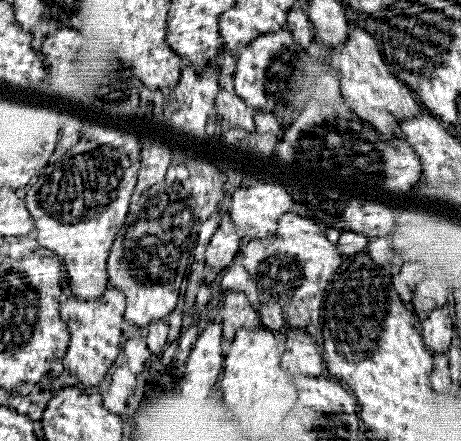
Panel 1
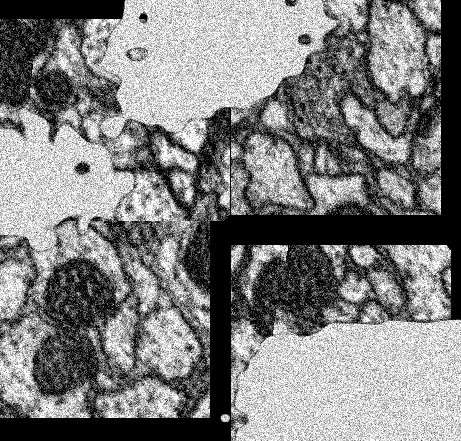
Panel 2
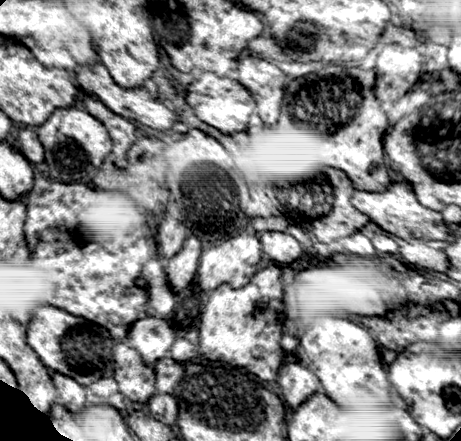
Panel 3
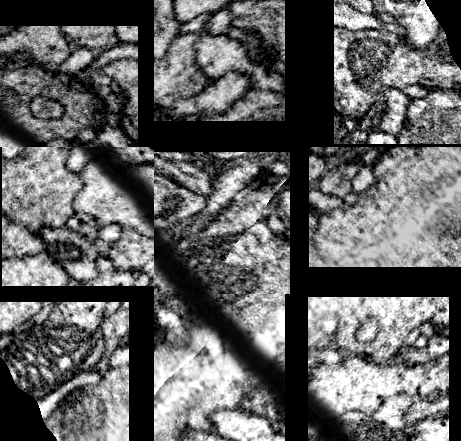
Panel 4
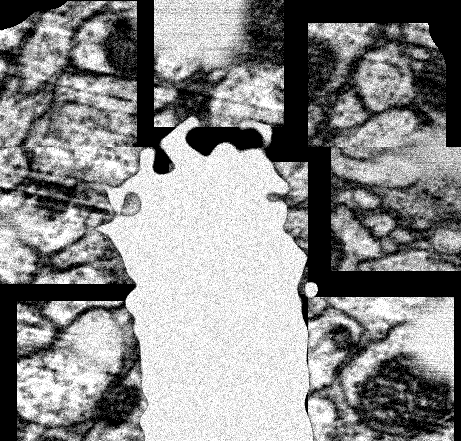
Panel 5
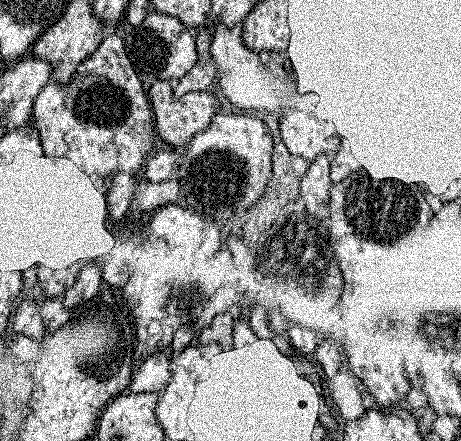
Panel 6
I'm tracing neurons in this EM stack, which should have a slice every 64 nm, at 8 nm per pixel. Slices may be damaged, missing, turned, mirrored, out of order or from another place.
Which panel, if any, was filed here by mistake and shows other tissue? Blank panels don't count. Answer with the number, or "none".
4

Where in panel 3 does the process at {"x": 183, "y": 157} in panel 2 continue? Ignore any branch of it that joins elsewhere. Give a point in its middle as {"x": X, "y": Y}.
{"x": 32, "y": 148}

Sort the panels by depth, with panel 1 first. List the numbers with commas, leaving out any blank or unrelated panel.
1, 6, 3, 5, 2

